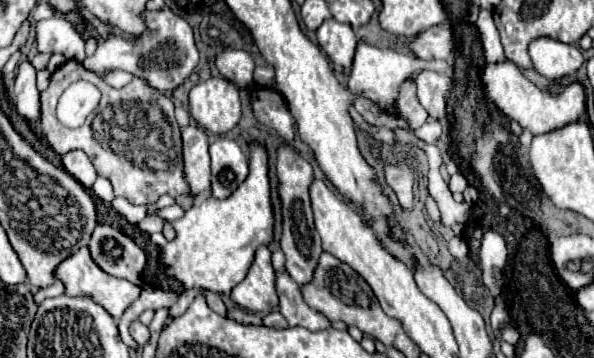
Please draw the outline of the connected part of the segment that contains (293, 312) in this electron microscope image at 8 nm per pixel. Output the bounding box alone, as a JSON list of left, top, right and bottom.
[277,274,331,330]

